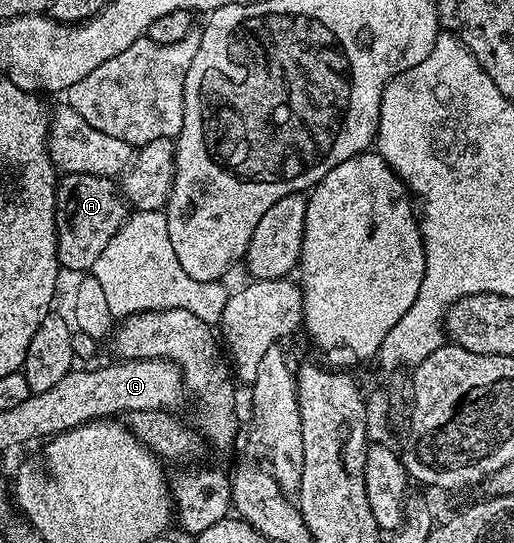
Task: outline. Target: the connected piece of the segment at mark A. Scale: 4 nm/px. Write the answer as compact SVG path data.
M63 173L55 182L55 230L60 266L86 274L94 270L101 251L129 216L129 205L120 186L110 177Z

